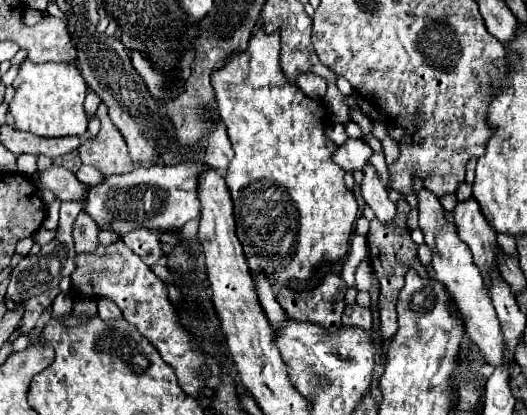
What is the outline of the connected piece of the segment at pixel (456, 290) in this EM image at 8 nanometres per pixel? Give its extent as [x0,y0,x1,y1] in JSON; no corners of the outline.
[412,176,504,366]

